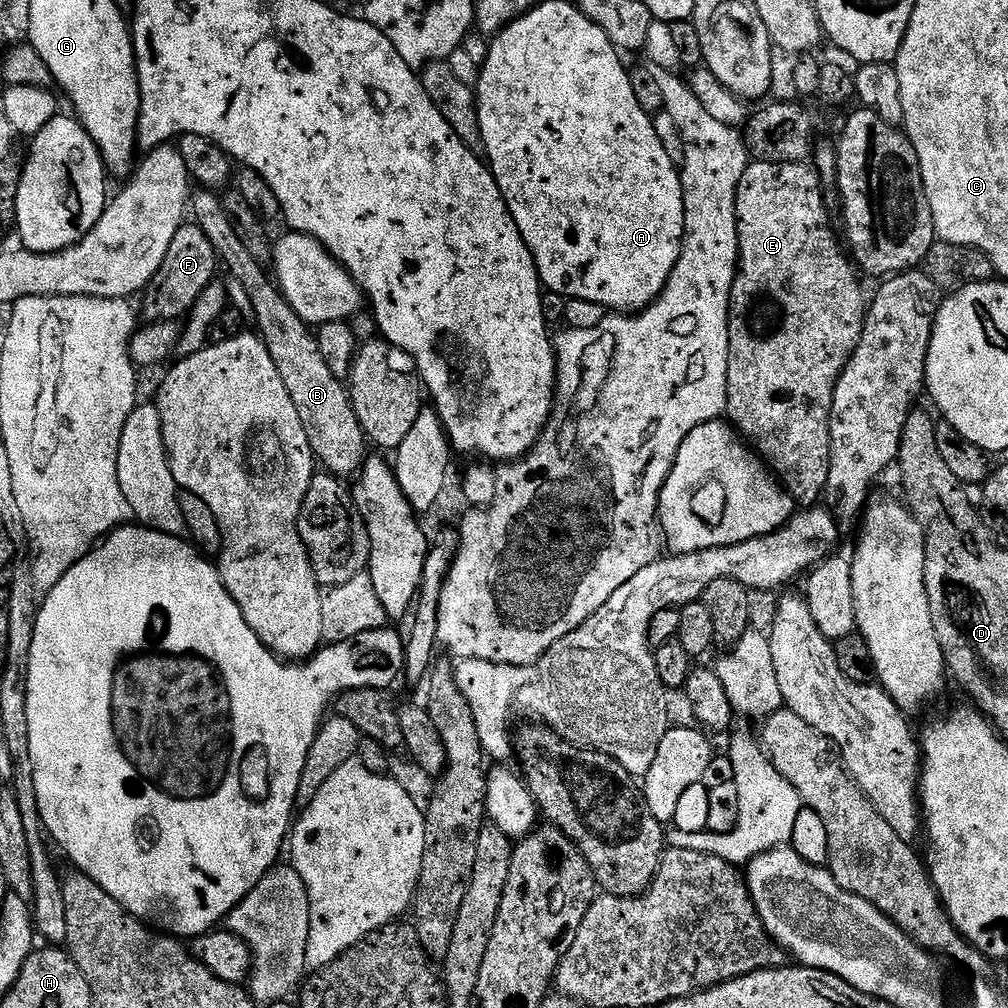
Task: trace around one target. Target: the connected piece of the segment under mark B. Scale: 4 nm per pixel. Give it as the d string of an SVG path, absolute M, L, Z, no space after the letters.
M193 191L190 196L190 212L196 215L193 216L195 224L204 231L206 238L210 238L219 263L228 267L227 275L237 279L246 290L254 306L255 329L264 341L266 350L270 350L270 358L274 358L274 366L278 374L282 374L282 382L294 401L294 407L298 409L298 418L302 418L302 430L306 430L313 457L319 463L320 460L324 463L325 473L337 478L355 477L369 455L370 444L354 414L352 398L345 381L334 378L322 359L315 331L306 321L298 318L298 314L294 314L265 265L250 258L238 234L234 234L232 223L224 210L223 199L215 191Z

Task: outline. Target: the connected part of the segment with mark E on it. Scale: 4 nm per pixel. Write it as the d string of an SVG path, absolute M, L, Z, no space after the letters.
M758 160L749 163L747 170L742 174L736 195L736 229L740 243L740 259L734 278L734 286L730 290L730 310L728 311L730 362L728 363L728 410L726 416L737 433L768 465L776 479L780 481L784 491L790 493L797 506L819 505L824 495L826 478L830 474L830 414L832 413L834 390L842 370L848 365L858 346L866 315L866 296L864 300L864 292L860 289L861 277L858 275L853 261L846 255L842 244L842 249L840 249L840 244L836 241L836 232L832 229L831 218L828 217L828 204L824 201L824 191L826 191L826 185L811 163L775 164Z

